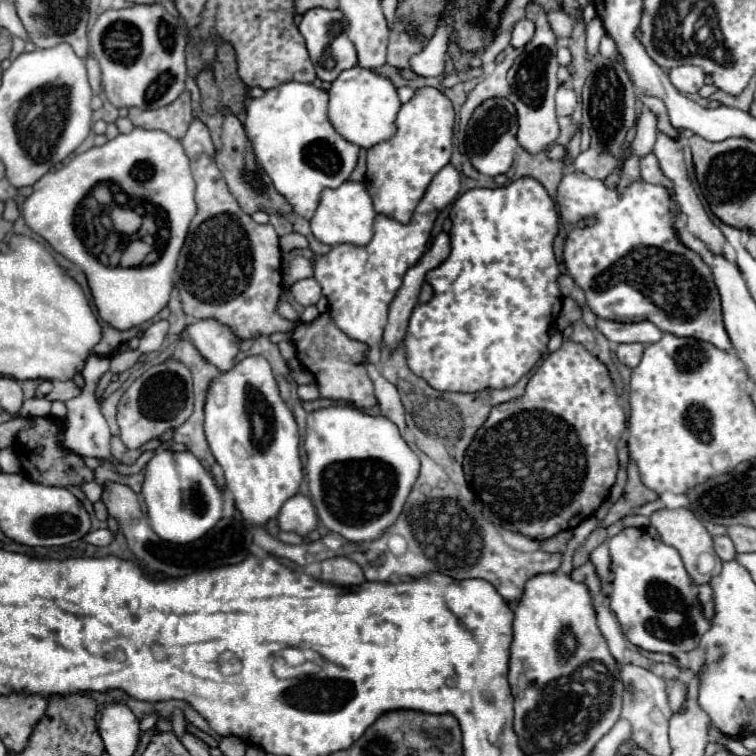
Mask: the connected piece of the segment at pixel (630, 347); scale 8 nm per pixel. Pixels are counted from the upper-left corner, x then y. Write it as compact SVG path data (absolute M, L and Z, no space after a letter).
M622 343L616 349L618 359L628 367L636 367L640 363L640 359L642 359L642 353L644 353L644 345L642 343Z

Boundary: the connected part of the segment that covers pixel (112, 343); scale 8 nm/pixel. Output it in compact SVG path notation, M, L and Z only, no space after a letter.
M104 325L102 327L102 341L92 351L100 357L110 357L110 355L116 353L116 349L122 343L126 343L132 337L138 337L140 333L142 333L142 327L134 327L134 329L128 329L128 331L116 331L110 325Z

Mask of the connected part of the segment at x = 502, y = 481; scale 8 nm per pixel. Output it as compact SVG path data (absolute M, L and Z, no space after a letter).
M564 337L560 349L554 351L554 353L548 353L546 359L542 361L542 365L530 377L524 395L518 397L518 399L500 403L500 405L496 405L490 411L488 419L476 431L470 447L466 449L464 463L462 463L464 475L466 475L466 481L468 481L470 491L474 493L474 499L484 507L484 513L488 515L488 519L492 523L496 523L496 525L500 525L500 527L504 527L508 531L520 533L524 537L542 541L542 539L548 539L548 537L552 537L552 535L556 535L560 531L576 529L584 519L592 517L596 513L596 509L602 505L602 501L608 497L612 485L616 483L616 473L618 473L618 451L616 451L616 445L618 445L624 429L626 429L626 413L618 405L618 395L616 395L616 389L614 389L614 381L612 381L612 377L608 373L608 367L596 355L592 355L584 345L580 345L580 343Z

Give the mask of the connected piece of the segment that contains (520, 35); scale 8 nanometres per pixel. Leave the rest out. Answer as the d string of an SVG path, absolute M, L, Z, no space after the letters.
M520 19L520 21L514 25L510 45L514 45L516 49L524 49L526 43L532 39L532 35L534 35L534 23L532 23L530 19Z

